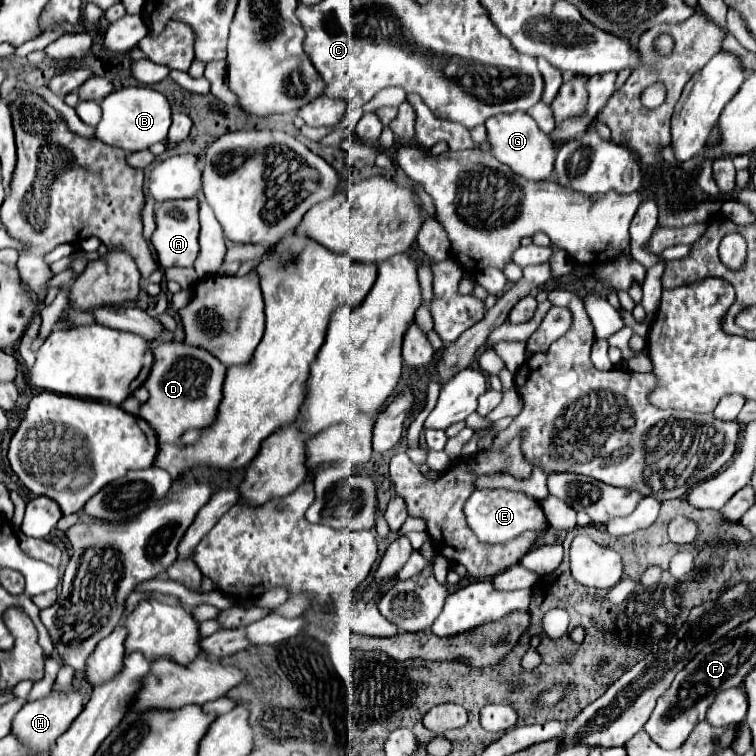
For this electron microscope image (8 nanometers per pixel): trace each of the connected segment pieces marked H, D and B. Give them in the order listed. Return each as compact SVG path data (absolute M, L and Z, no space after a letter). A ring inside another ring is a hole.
M53 690L47 698L27 702L17 712L17 716L13 718L13 730L11 732L15 732L19 736L19 740L23 744L27 744L31 750L43 752L55 744L55 740L71 726L71 722L79 716L81 710L83 710L83 696L77 690L63 690L63 692Z
M169 342L157 348L155 366L143 384L149 400L139 408L139 416L151 424L161 444L179 444L187 430L209 428L223 400L223 382L227 368L207 350L187 346L183 342Z
M149 86L115 90L101 102L101 110L103 116L95 126L95 138L109 146L121 148L125 152L139 152L167 140L167 132L171 126L171 108L167 98Z

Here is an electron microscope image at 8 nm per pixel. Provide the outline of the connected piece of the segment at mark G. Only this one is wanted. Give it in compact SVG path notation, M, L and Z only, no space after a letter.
M515 110L511 114L497 114L495 118L489 118L485 122L487 128L487 142L491 146L491 154L507 164L513 172L529 178L529 180L547 180L553 174L553 162L555 162L555 146L543 130L535 124L535 120L523 112Z

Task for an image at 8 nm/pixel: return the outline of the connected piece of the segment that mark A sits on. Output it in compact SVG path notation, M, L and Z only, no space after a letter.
M197 198L189 200L167 200L159 206L155 222L157 230L151 236L151 244L157 252L159 264L163 268L171 266L193 266L199 256L199 218L197 218Z

